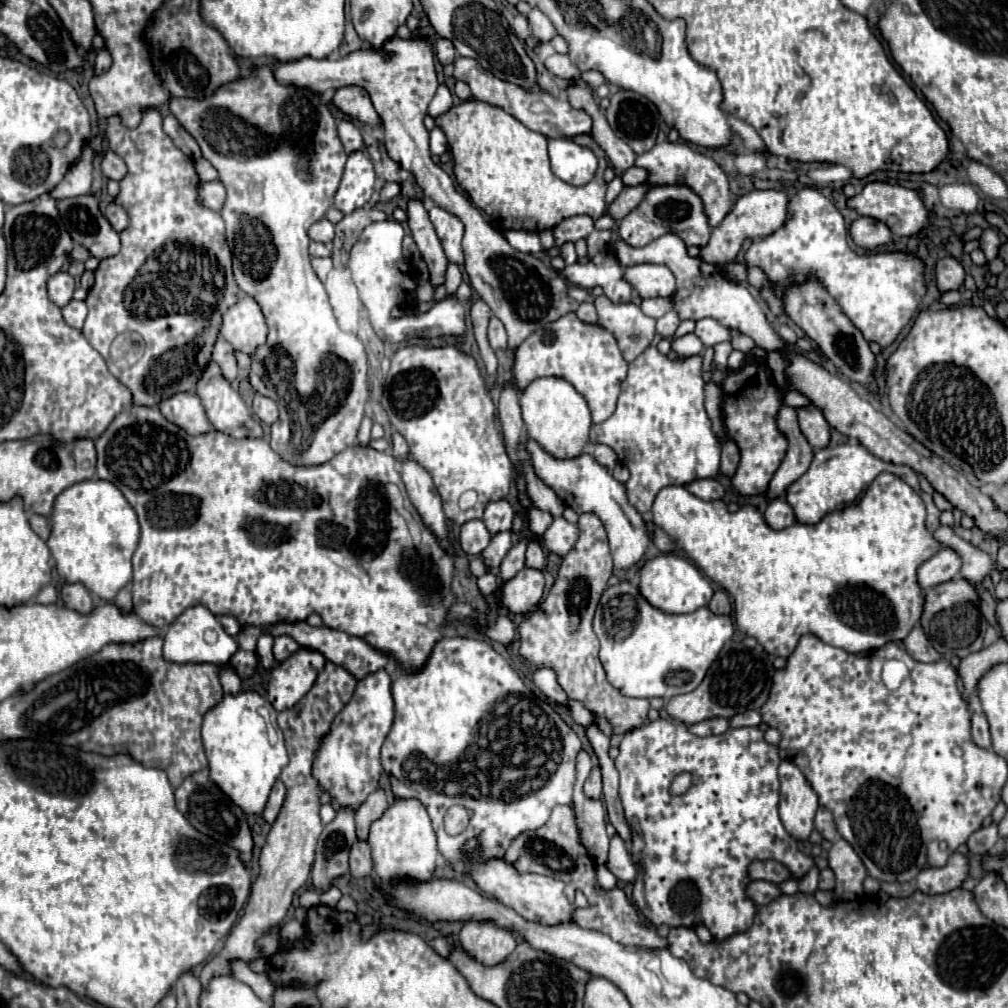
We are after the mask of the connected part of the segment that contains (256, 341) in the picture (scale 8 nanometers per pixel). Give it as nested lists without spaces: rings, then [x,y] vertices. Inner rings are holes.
[[[243,295],[225,315],[221,325],[221,335],[235,347],[235,351],[243,351],[253,355],[259,345],[265,343],[267,337],[265,315],[253,297]]]

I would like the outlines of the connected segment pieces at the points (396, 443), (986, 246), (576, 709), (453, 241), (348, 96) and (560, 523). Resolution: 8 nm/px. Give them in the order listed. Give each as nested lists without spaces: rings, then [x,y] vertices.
[[[394,434],[392,436],[394,455],[398,459],[402,459],[402,460],[405,459],[405,457],[409,456],[408,444],[404,442],[405,442],[404,438],[399,434]]]
[[[985,229],[981,239],[979,239],[979,243],[981,243],[981,251],[987,257],[987,263],[991,263],[997,257],[997,253],[999,253],[999,245],[1001,245],[999,235],[993,229]]]
[[[569,699],[569,709],[571,709],[571,717],[573,717],[579,725],[589,725],[589,723],[593,723],[593,713],[589,713],[589,709],[585,709],[585,707],[581,705],[581,701]]]
[[[435,205],[435,209],[429,211],[429,219],[435,227],[435,233],[441,241],[441,245],[443,245],[443,251],[445,251],[447,259],[451,263],[461,265],[463,263],[463,253],[461,253],[463,221],[457,215],[453,215],[453,213],[437,207],[437,205]]]
[[[341,87],[341,89],[337,89],[335,97],[333,97],[333,105],[339,111],[343,111],[345,115],[355,117],[361,123],[367,123],[371,127],[381,123],[367,91],[361,89],[361,87]]]
[[[557,517],[543,537],[545,537],[545,545],[549,551],[565,557],[569,549],[573,549],[573,545],[577,543],[579,529],[577,529],[577,523],[569,523],[567,519]]]

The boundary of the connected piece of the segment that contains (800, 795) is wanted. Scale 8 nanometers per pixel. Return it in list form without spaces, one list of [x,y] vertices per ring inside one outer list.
[[[789,759],[781,761],[779,765],[779,781],[779,817],[791,837],[805,841],[813,831],[813,817],[819,807],[819,797],[809,781],[805,781],[801,769],[797,769],[797,765],[793,765]]]

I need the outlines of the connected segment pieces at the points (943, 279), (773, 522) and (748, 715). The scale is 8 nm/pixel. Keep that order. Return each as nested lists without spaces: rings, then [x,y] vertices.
[[[945,257],[945,259],[937,261],[935,281],[937,281],[937,287],[941,293],[957,289],[963,283],[963,279],[965,279],[965,271],[957,259]]]
[[[783,497],[773,499],[765,511],[765,523],[771,529],[785,529],[791,527],[795,523],[795,515],[793,509],[787,505],[787,501]]]
[[[745,711],[745,713],[739,713],[731,719],[733,727],[751,727],[751,725],[759,725],[759,723],[761,723],[759,711]]]

